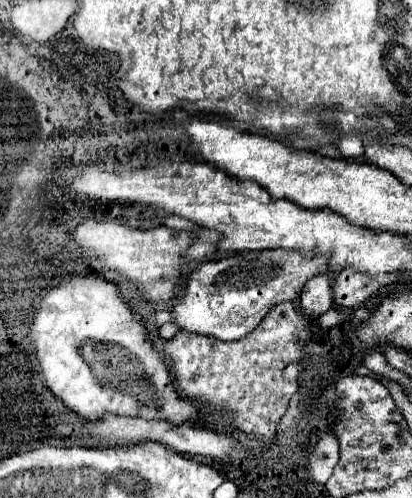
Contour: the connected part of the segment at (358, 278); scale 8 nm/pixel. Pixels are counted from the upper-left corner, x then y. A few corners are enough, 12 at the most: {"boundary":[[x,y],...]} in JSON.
{"boundary":[[344,269],[332,281],[334,303],[354,307],[394,275]]}

